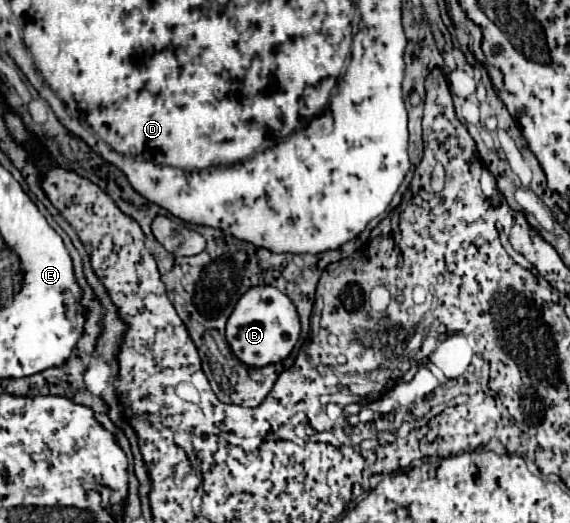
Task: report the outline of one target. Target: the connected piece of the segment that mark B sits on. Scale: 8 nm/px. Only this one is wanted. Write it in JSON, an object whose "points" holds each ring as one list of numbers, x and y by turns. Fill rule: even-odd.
{"points":[[254,286,236,304,226,322,226,342,232,354,246,366,262,368,282,362,294,348,300,334,300,320,292,300,274,286]]}

